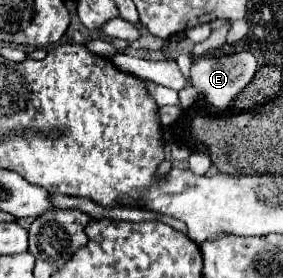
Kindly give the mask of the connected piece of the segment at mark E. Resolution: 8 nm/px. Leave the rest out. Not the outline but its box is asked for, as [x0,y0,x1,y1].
[190,50,258,110]

